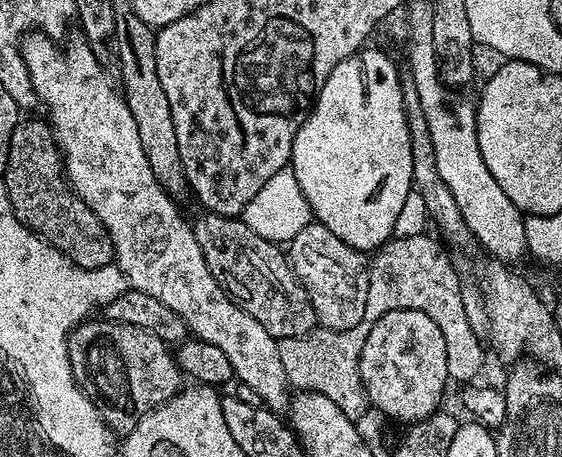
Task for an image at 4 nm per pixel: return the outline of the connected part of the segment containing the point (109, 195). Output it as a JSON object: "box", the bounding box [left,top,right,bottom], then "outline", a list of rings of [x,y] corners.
{"box":[20,33,290,413],"outline":[[[29,33],[20,40],[22,61],[30,73],[30,85],[34,89],[39,106],[48,110],[47,122],[52,124],[56,145],[64,156],[64,173],[68,186],[76,196],[102,221],[106,233],[112,242],[115,266],[128,278],[131,290],[150,293],[162,305],[174,309],[182,321],[186,321],[189,332],[210,345],[218,345],[226,357],[230,357],[232,374],[239,382],[254,389],[261,397],[263,406],[269,411],[284,413],[290,407],[290,384],[286,369],[282,369],[282,357],[278,357],[276,338],[271,336],[245,309],[236,304],[220,287],[214,274],[207,267],[206,258],[198,241],[195,240],[193,226],[189,220],[180,216],[176,208],[177,200],[165,191],[146,161],[142,150],[142,140],[138,138],[138,125],[134,125],[134,116],[130,114],[128,102],[123,94],[108,80],[105,64],[92,51],[92,44],[77,37],[63,51],[56,47],[57,40],[43,33]]]}

